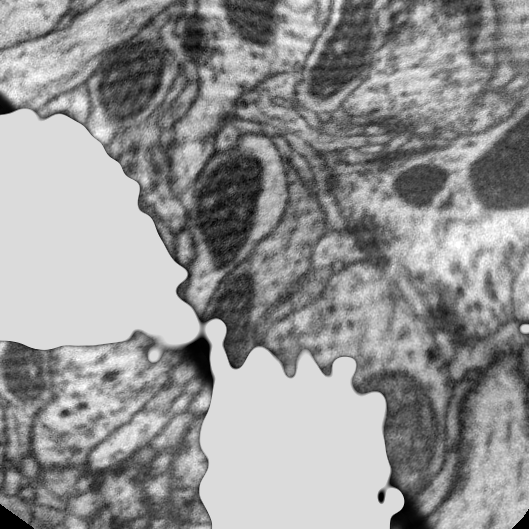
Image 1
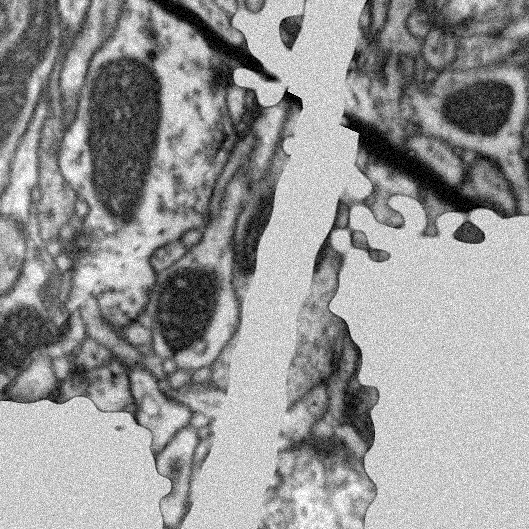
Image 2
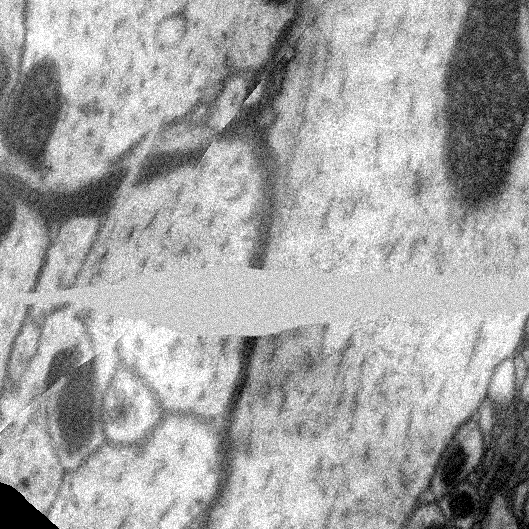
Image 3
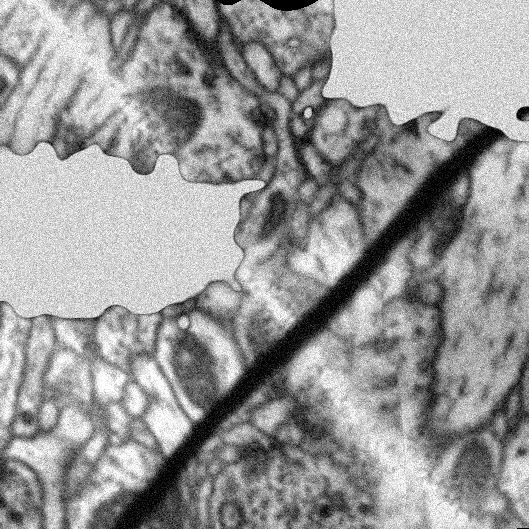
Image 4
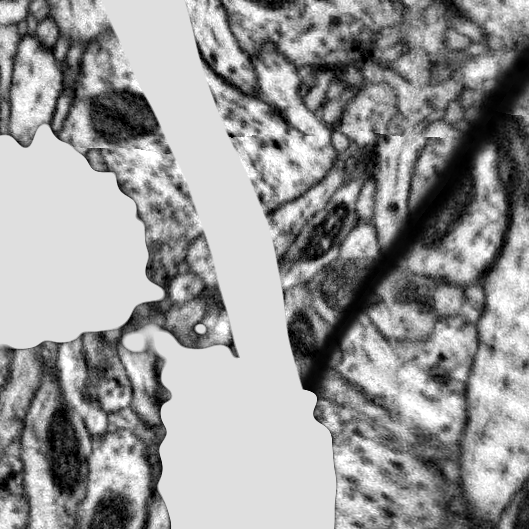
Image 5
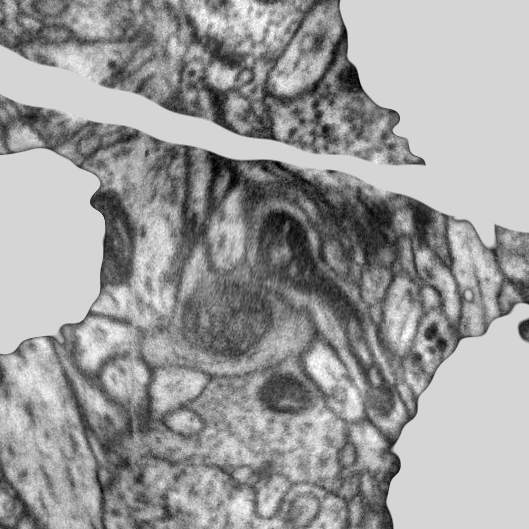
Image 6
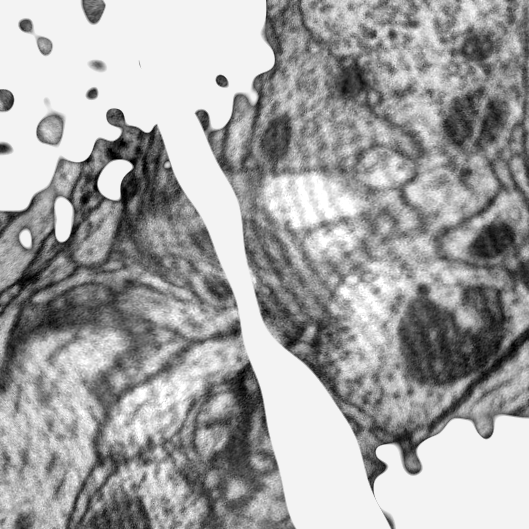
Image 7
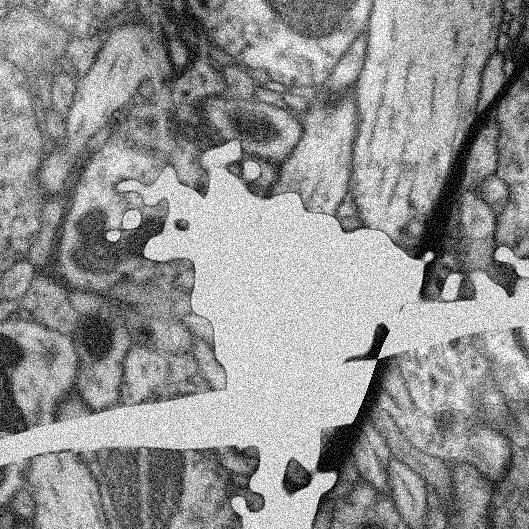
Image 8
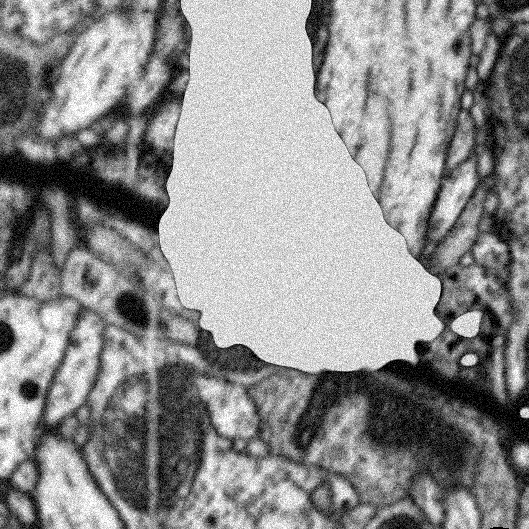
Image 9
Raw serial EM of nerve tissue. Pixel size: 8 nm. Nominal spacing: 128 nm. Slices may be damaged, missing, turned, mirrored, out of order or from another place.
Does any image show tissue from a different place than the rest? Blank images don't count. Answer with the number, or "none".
3

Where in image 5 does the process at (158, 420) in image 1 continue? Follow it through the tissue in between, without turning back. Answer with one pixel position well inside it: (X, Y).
(277, 80)

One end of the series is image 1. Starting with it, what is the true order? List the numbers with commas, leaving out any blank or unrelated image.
1, 2, 4, 5, 6, 7, 8, 9

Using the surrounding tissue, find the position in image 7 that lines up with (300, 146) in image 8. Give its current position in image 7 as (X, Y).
(206, 392)

